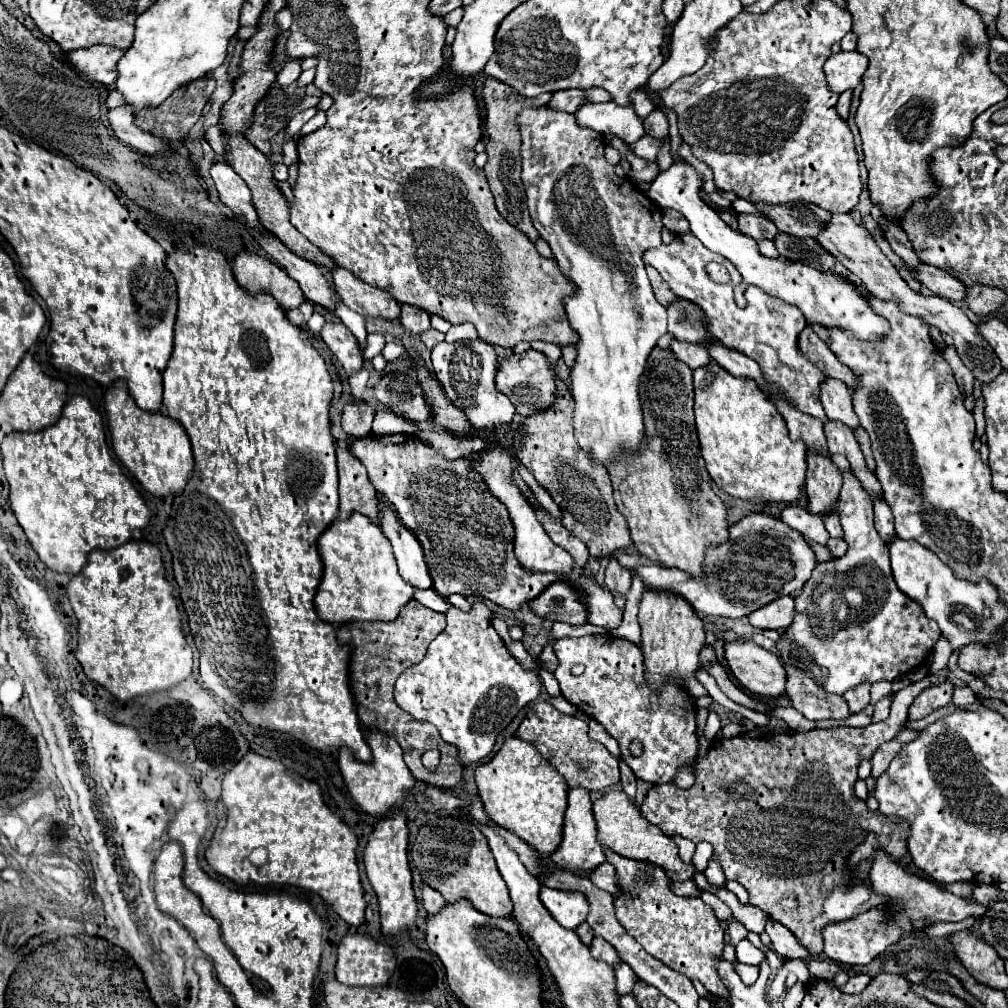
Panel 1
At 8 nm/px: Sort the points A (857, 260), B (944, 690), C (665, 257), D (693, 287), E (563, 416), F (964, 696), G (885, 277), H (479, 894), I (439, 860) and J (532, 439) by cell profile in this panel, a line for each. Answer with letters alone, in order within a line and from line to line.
A G
B
C D
E J
F
H I

